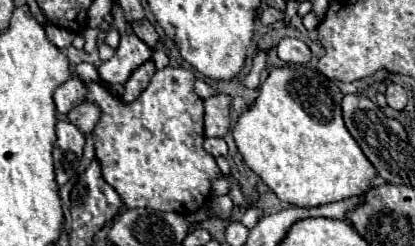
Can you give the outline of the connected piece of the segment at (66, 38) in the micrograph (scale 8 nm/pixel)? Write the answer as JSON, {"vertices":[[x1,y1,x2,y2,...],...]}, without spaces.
{"vertices":[[46,23,46,35,48,35,48,39,50,39,56,47,60,47,60,49,70,47,70,45,72,45,72,39,76,37,72,31,68,31,68,29,64,29,64,27,58,29,54,23]]}

